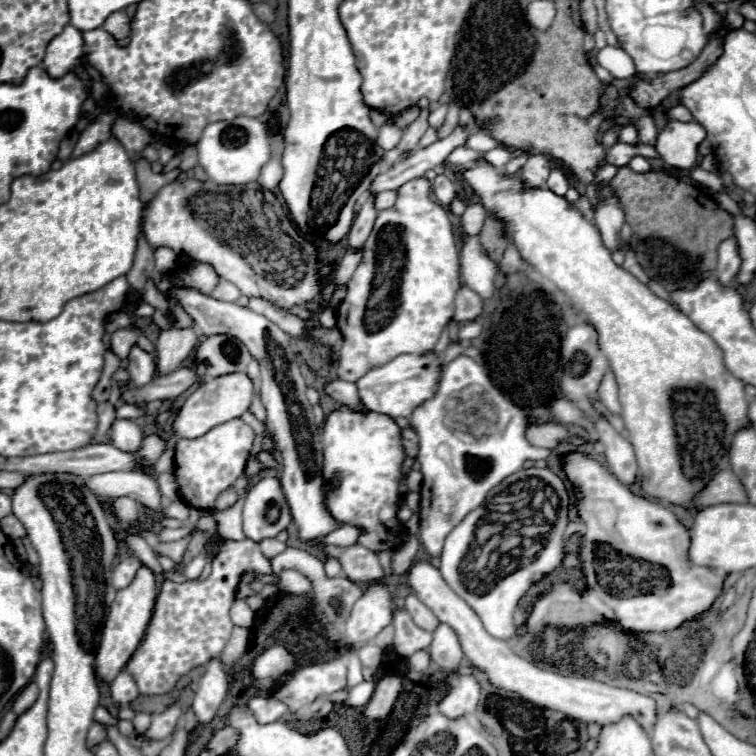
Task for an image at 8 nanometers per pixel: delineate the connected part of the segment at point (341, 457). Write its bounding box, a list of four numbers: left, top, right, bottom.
[322,406,406,554]

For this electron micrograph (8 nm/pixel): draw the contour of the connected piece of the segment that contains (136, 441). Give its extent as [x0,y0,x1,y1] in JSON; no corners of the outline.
[112,420,142,452]

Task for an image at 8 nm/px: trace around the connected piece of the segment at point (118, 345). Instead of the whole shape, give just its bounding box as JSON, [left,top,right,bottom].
[110,330,136,358]

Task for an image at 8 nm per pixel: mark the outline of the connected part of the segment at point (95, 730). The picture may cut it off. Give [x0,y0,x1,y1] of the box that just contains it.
[86,722,106,748]

